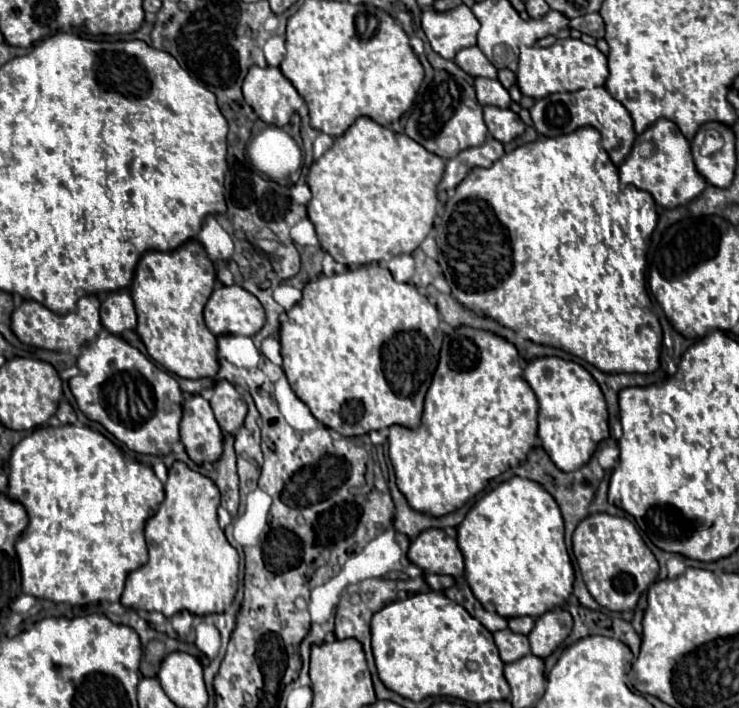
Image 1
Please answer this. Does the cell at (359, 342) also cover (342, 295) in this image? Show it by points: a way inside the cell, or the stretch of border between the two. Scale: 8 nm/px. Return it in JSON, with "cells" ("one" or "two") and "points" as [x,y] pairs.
{"cells":"one","points":[[361,339],[345,325]]}

